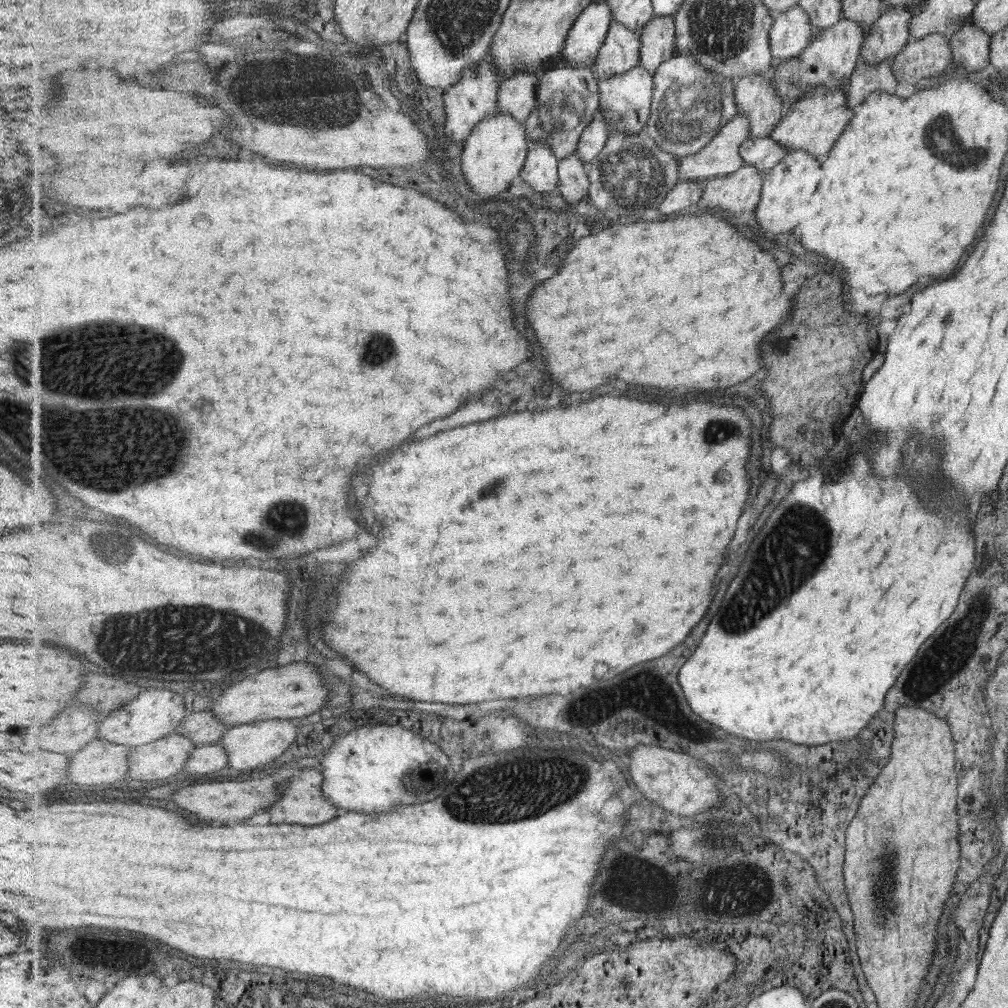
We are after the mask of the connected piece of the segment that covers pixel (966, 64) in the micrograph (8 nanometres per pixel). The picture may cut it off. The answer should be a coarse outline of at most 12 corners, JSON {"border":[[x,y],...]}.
{"border":[[968,18],[948,37],[953,64],[989,63],[989,34]]}

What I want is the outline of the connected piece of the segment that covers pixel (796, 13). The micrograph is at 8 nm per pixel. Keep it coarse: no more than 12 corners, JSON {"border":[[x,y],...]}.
{"border":[[799,5],[776,13],[776,61],[801,55],[817,32]]}

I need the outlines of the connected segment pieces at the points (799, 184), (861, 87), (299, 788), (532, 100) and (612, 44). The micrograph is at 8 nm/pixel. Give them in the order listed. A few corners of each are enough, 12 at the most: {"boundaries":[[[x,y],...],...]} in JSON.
{"boundaries":[[[791,152],[766,172],[755,221],[777,236],[801,220],[821,160]],[[890,60],[858,62],[846,86],[851,108],[875,90],[895,92]],[[318,766],[285,779],[268,807],[273,824],[313,827],[340,808]],[[535,74],[499,87],[498,110],[525,123],[537,108]],[[613,20],[593,67],[610,79],[641,64],[642,34]]]}

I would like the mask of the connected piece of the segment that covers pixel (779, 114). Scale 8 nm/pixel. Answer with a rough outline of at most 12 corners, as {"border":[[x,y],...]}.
{"border":[[769,74],[740,79],[737,114],[749,137],[769,137],[786,112]]}

